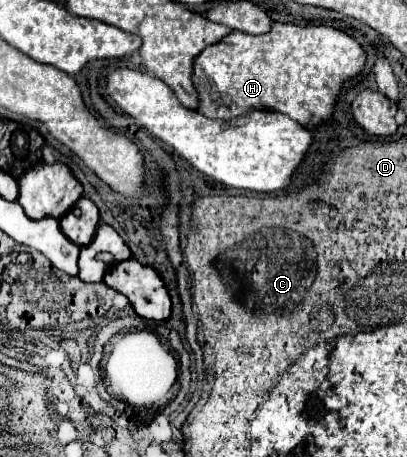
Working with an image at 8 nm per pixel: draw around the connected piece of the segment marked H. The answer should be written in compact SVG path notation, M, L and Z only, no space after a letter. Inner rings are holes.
M273 23L271 31L267 35L261 35L261 37L251 37L249 33L231 33L227 35L221 43L217 45L211 45L207 47L195 61L195 69L193 69L193 83L199 91L199 113L205 115L205 117L219 117L219 119L235 119L239 115L245 115L247 111L279 111L287 117L291 117L293 121L297 121L299 125L303 127L319 127L319 125L329 125L333 123L333 111L335 111L335 103L337 103L337 97L341 93L341 89L345 87L345 83L349 79L355 79L361 71L363 71L363 65L365 65L365 51L363 47L353 39L349 37L347 33L339 31L339 29L331 29L331 27L325 27L325 25L307 25L307 27L299 27L299 25L291 25L291 23Z

